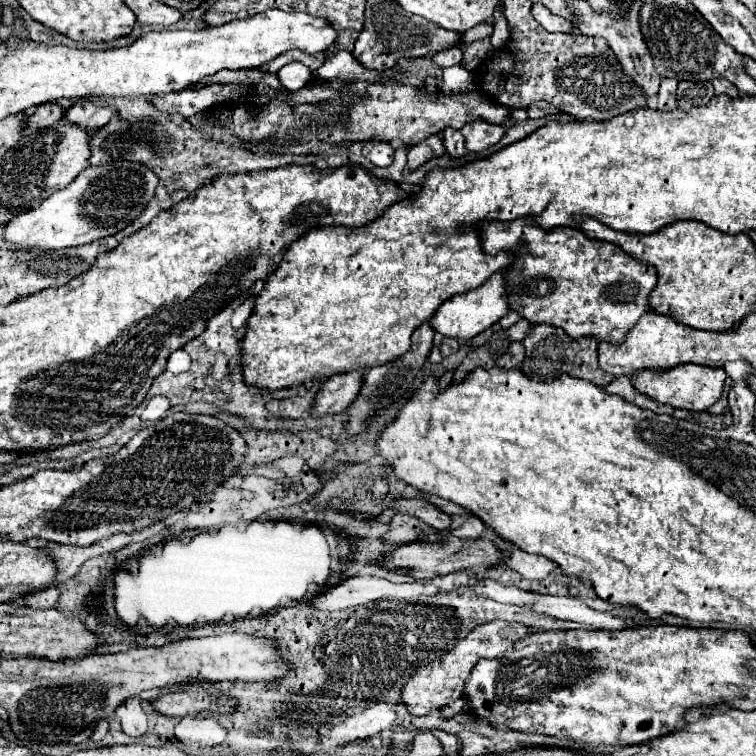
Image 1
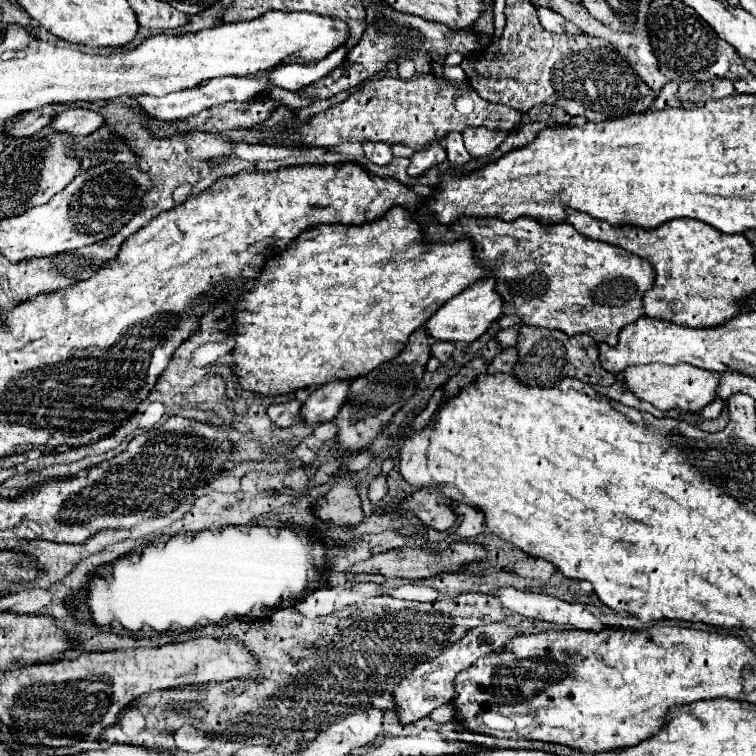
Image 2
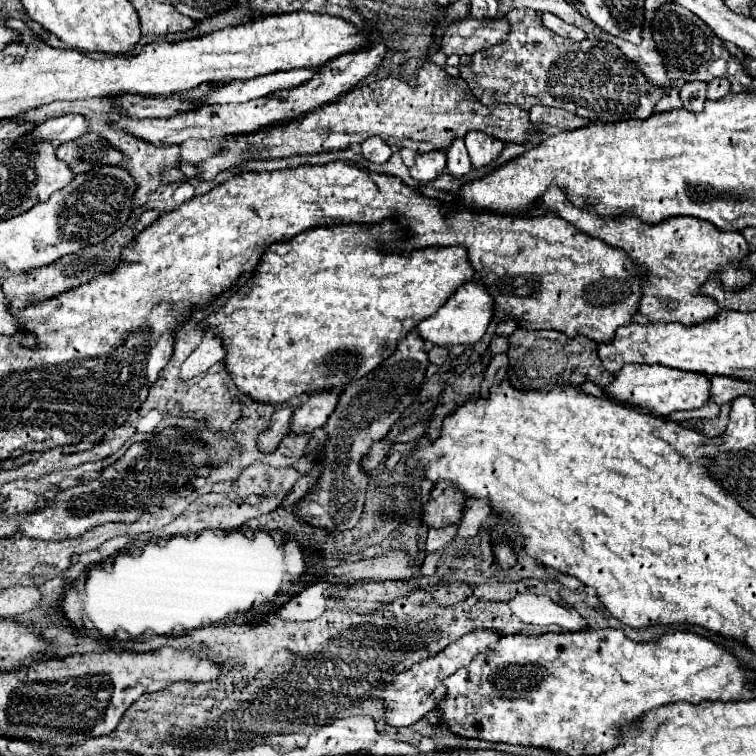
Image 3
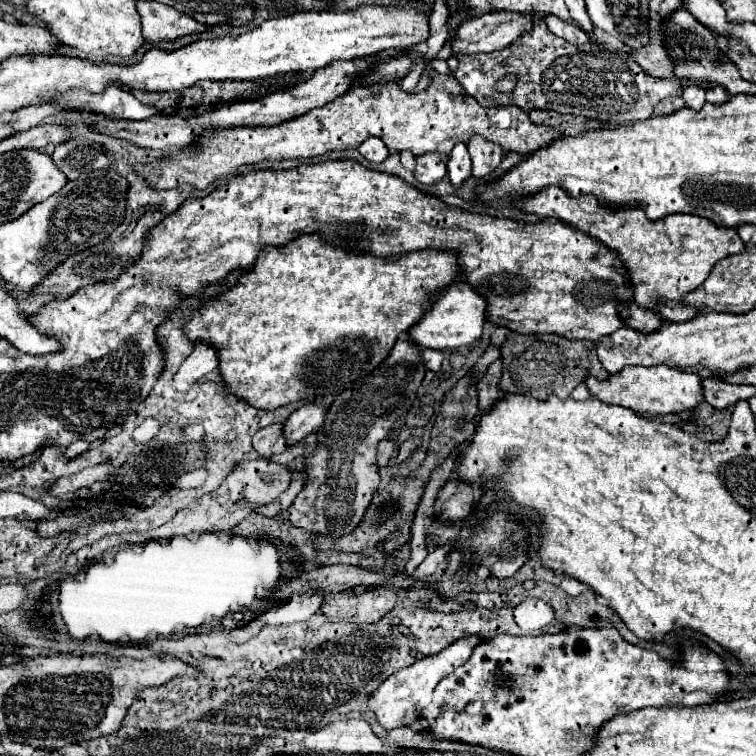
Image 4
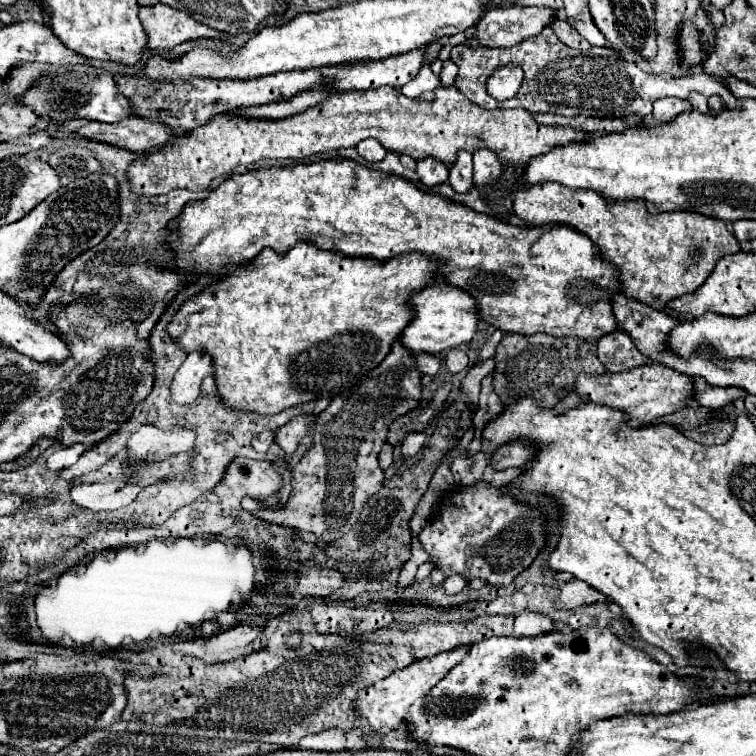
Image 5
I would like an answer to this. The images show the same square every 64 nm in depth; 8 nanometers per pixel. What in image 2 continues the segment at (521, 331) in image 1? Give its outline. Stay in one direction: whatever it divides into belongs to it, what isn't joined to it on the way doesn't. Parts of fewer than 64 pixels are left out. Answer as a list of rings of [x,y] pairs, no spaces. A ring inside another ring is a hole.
[[[520,324],[512,326],[512,328],[506,328],[506,330],[500,330],[496,336],[498,336],[500,344],[504,348],[508,348],[508,346],[514,346],[518,342],[518,332],[520,332]]]

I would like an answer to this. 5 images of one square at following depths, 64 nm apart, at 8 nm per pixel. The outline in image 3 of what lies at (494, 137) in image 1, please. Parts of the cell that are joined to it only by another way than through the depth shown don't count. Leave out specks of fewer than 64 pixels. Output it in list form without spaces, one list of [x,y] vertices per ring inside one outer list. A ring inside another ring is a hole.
[[[468,132],[464,136],[464,142],[466,142],[474,168],[482,168],[482,166],[490,164],[504,148],[502,140],[490,136],[490,134],[484,134],[484,132]]]

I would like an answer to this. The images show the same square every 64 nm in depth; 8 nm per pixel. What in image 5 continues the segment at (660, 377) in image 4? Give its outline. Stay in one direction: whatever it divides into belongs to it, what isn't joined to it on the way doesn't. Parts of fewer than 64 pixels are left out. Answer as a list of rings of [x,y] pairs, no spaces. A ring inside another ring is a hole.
[[[662,364],[630,368],[630,370],[624,370],[620,374],[606,372],[604,376],[580,374],[580,378],[576,378],[574,390],[590,402],[598,402],[598,404],[606,404],[610,408],[624,410],[628,414],[632,426],[652,424],[656,418],[660,418],[664,414],[672,414],[676,410],[682,410],[688,402],[694,400],[692,378],[678,374],[676,370],[662,366]]]

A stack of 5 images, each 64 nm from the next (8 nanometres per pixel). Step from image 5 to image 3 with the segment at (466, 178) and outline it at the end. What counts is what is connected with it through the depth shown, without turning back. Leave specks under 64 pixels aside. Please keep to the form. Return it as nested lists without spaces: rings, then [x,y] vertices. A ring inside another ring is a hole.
[[[454,138],[454,140],[452,140],[450,148],[446,150],[446,156],[448,156],[448,164],[446,164],[446,168],[448,168],[448,172],[450,172],[452,176],[456,176],[456,178],[464,176],[464,174],[472,168],[462,138]]]

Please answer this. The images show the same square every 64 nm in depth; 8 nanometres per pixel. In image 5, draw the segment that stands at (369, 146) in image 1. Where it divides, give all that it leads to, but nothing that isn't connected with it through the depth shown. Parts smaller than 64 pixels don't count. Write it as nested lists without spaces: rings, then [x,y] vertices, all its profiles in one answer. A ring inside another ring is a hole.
[[[366,138],[366,140],[362,140],[362,142],[356,146],[356,150],[358,150],[358,154],[360,154],[362,158],[366,158],[368,162],[380,162],[380,160],[384,160],[384,156],[388,154],[388,150],[386,150],[376,138]]]

